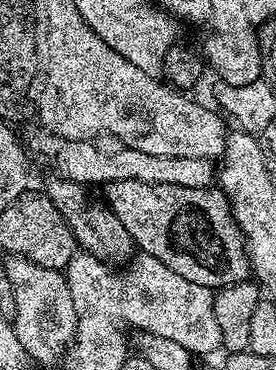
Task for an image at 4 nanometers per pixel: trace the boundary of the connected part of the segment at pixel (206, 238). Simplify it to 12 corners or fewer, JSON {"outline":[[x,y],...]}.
{"outline":[[112,182],[142,253],[212,288],[248,281],[222,190]]}

